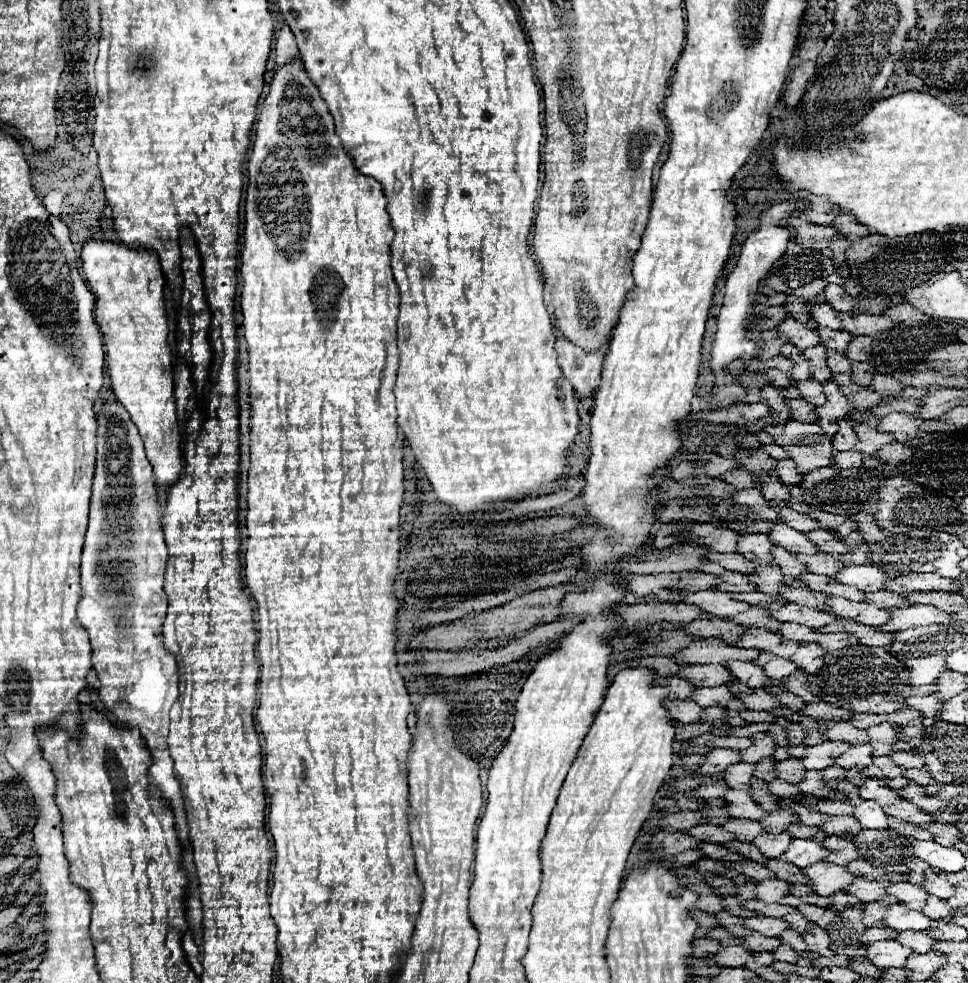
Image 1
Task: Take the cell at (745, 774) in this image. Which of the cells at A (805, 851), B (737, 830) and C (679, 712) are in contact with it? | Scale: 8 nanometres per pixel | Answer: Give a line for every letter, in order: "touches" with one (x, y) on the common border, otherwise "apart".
A: apart
B: apart
C: apart

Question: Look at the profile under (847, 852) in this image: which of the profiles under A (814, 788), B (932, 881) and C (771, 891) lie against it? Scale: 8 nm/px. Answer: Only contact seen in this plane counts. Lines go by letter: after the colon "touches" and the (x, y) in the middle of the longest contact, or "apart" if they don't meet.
A: apart
B: apart
C: apart

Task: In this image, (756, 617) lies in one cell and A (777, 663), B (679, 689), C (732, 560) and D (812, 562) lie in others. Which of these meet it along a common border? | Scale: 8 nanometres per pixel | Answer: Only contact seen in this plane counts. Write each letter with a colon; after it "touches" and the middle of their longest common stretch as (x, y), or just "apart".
A: apart
B: apart
C: apart
D: apart

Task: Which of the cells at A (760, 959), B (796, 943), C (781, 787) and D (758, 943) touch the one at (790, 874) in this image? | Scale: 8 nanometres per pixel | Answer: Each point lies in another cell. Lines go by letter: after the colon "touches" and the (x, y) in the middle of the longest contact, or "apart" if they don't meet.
A: apart
B: apart
C: apart
D: apart

